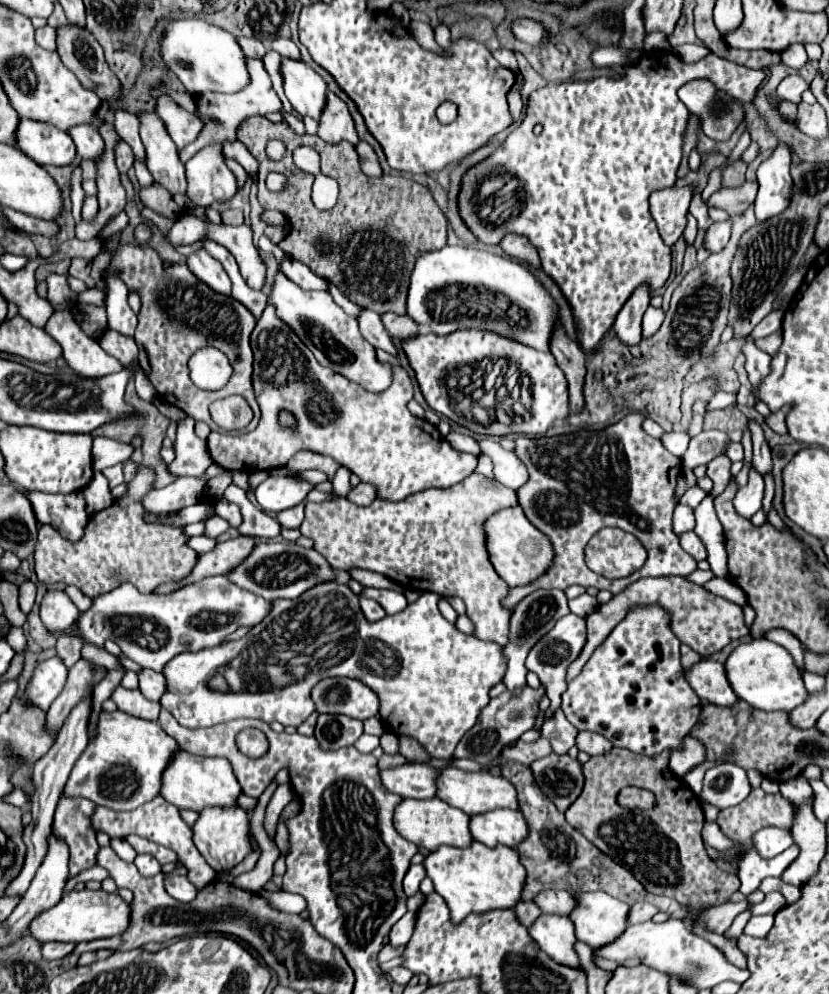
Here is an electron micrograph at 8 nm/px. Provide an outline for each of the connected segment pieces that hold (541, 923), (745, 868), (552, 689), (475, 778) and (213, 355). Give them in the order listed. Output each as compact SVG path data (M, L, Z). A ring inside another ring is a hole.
M540 915L534 927L530 927L528 931L534 937L534 941L540 945L540 949L546 951L554 961L568 965L572 969L582 969L580 957L574 949L578 939L570 917Z
M792 845L788 847L784 853L780 853L778 857L772 857L772 859L762 859L756 849L750 849L742 855L742 863L740 863L740 881L742 881L742 887L740 891L742 893L750 893L754 889L758 889L760 881L764 877L780 877L782 871L798 857L798 845Z
M568 613L566 617L558 619L558 623L530 649L530 653L526 657L526 667L528 667L528 671L534 671L540 677L540 681L546 685L546 695L550 699L550 707L546 709L544 719L550 719L554 715L554 711L560 709L560 695L562 695L562 691L566 691L566 681L564 681L566 667L578 657L584 643L586 643L584 619L574 613Z
M454 767L442 769L442 773L438 777L438 793L436 795L442 801L446 801L448 805L462 809L470 817L486 813L486 811L494 811L494 809L518 811L518 807L520 807L518 805L518 793L508 779L494 777L494 775L488 775L488 773L468 773L468 771L460 771L460 769L454 769Z
M216 347L198 349L188 361L188 369L192 383L204 391L218 391L232 377L232 365L228 357Z

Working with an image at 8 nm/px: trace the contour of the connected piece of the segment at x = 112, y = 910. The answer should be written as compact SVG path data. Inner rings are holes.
M102 889L70 891L62 897L62 901L56 907L52 907L50 911L44 911L44 915L38 915L30 923L30 933L40 943L48 943L48 941L80 943L80 941L92 941L92 939L106 939L128 931L132 923L130 915L132 915L130 903L126 903L118 893L106 893Z

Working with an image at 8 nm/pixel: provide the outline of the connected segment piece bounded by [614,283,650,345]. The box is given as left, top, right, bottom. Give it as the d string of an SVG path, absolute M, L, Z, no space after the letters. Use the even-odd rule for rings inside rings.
M642 283L640 287L634 289L634 293L624 303L624 307L620 309L620 313L616 315L616 321L614 321L616 335L624 343L630 343L630 345L640 343L640 339L642 339L642 327L640 327L642 315L644 315L648 305L650 305L650 285Z

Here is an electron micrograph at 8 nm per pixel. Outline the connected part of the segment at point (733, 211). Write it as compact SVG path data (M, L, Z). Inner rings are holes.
M752 181L752 183L744 183L740 187L730 187L730 189L720 189L716 191L708 201L706 201L706 207L712 209L724 209L730 217L734 215L742 215L750 203L754 203L754 197L756 197L756 191L758 191L758 183Z

